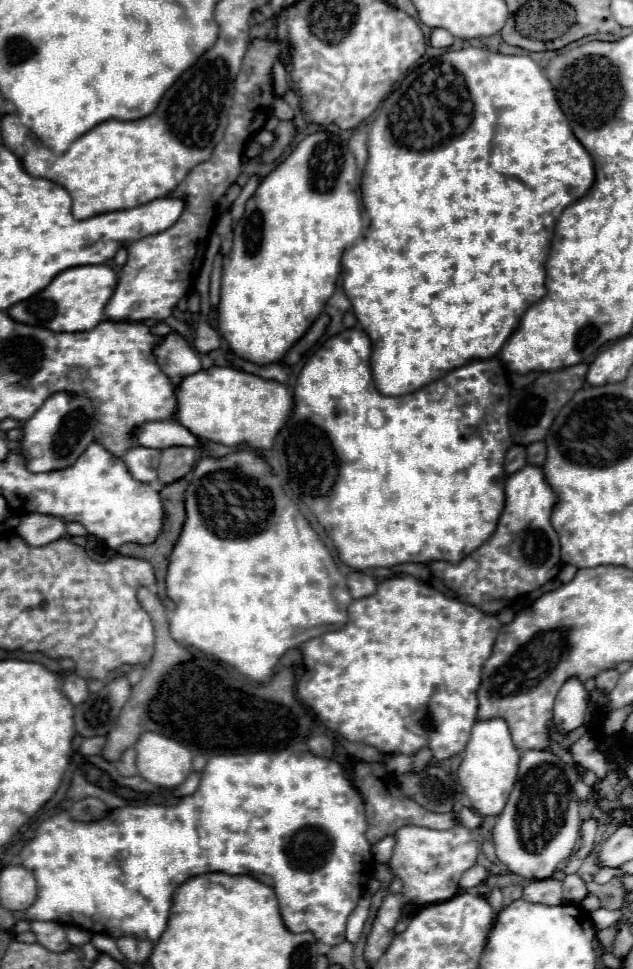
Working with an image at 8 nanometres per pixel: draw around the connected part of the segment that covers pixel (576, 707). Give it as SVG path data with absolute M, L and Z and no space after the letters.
M570 678L558 692L556 704L554 704L554 728L562 734L568 734L576 728L580 728L586 720L586 692L584 684L576 682L576 678Z

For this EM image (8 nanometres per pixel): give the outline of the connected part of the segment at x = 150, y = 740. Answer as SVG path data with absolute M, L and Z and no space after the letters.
M144 732L134 744L138 774L156 786L178 786L192 772L192 752L158 732Z

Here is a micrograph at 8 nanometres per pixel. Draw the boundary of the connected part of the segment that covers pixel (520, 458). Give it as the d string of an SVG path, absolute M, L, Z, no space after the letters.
M512 446L506 452L506 462L504 462L504 472L510 476L518 472L520 468L526 466L526 448L524 446Z

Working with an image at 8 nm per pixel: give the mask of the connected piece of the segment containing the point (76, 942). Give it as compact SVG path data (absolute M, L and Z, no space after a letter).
M70 924L65 925L66 938L70 944L74 946L83 946L88 943L88 934L86 930L82 930L77 926L70 926Z

